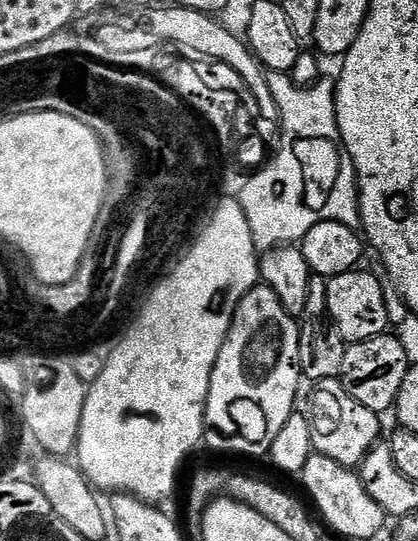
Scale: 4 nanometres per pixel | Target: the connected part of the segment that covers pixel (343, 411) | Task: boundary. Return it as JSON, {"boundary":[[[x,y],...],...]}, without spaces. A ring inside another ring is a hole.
{"boundary":[[[341,380],[319,381],[313,389],[308,416],[314,453],[336,459],[336,463],[354,469],[379,444],[381,437],[378,436],[382,433],[383,418],[368,411],[368,407],[363,407],[361,403],[356,403],[356,399],[352,399],[352,395],[348,395],[348,391],[342,386]]]}

